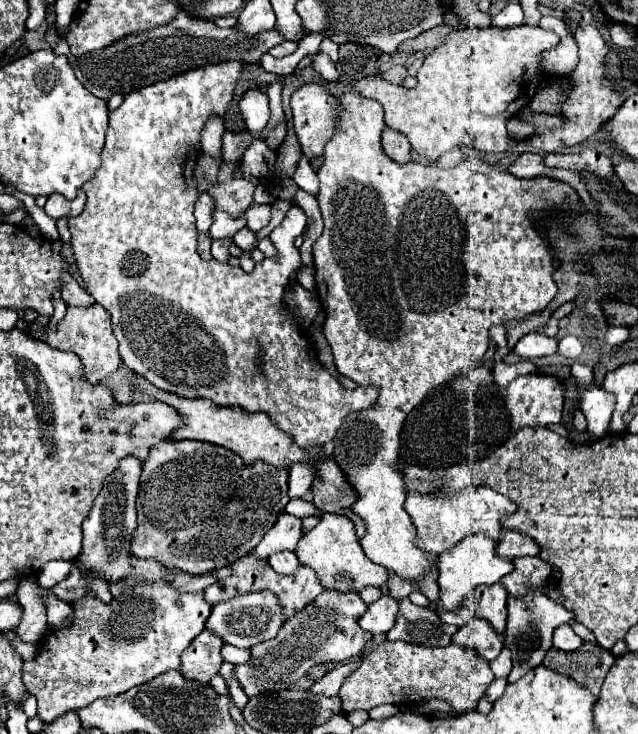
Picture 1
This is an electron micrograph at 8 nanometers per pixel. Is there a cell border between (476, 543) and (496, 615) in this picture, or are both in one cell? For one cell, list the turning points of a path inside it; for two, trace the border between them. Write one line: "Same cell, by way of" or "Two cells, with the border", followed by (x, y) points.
Two cells, with the border (462, 605), (463, 600), (465, 600), (465, 598), (467, 598), (467, 596), (476, 587), (482, 585), (492, 586), (497, 582), (501, 582)

